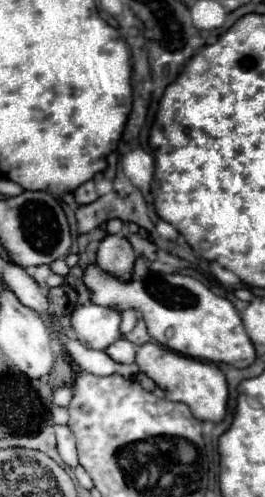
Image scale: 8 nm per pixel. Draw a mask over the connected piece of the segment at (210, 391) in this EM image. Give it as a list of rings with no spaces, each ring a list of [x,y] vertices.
[[[146,343],[136,353],[136,365],[140,373],[148,375],[160,389],[166,391],[166,399],[186,403],[198,421],[224,421],[228,411],[228,381],[214,363],[202,363],[190,357],[180,357],[178,353],[168,351],[158,343]]]

